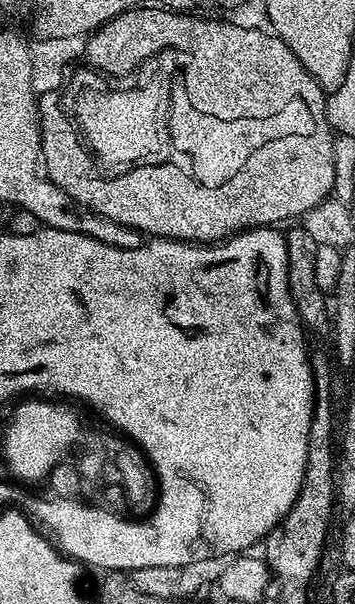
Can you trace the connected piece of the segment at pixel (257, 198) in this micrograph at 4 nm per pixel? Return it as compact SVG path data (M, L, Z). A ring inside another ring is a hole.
M223 23L220 29L216 29L218 39L210 41L206 37L206 31L200 33L200 45L186 43L184 39L174 39L174 49L172 49L172 71L168 75L168 81L164 83L166 87L162 89L162 95L158 97L158 111L172 115L172 131L168 131L170 141L174 143L172 157L168 163L164 163L160 169L154 169L148 173L146 169L134 169L134 167L146 167L144 163L134 163L128 167L124 173L116 173L118 181L86 181L84 177L78 175L66 175L66 133L60 133L62 129L48 129L50 133L42 133L42 158L46 164L46 170L50 176L50 181L60 187L70 196L75 205L90 210L90 212L108 219L112 223L123 225L124 227L137 229L143 235L149 235L154 239L169 239L171 241L188 241L191 243L217 243L232 237L236 233L241 233L247 229L257 229L259 227L274 227L277 221L286 221L289 217L301 218L312 207L316 207L321 201L327 200L334 189L334 140L335 134L330 128L326 118L327 94L315 81L314 76L306 70L296 59L296 55L289 47L282 42L273 32L265 28L257 27L245 29L232 23ZM274 107L276 117L280 121L288 121L290 127L286 129L288 133L282 137L272 135L270 137L270 125L274 133ZM262 115L262 147L272 145L276 139L284 139L290 135L290 143L284 145L272 145L268 155L276 157L276 163L258 163L262 161L260 157L266 153L258 153L256 159L250 161L248 169L236 177L230 179L228 187L218 187L218 191L212 191L214 185L222 185L222 127L220 121L224 119L238 119L238 117L256 117ZM202 169L210 169L210 185L208 183L198 183L196 173ZM100 187L122 187L122 193L118 191L106 191L100 193ZM124 187L132 187L138 193L132 199L122 199ZM112 197L118 201L104 201L106 205L96 205L100 199Z

